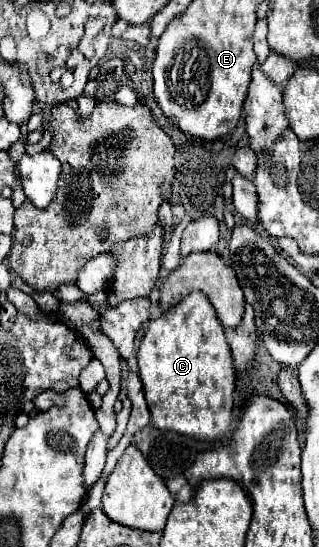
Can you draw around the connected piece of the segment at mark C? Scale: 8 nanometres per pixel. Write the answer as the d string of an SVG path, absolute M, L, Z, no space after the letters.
M193 291L169 313L149 321L137 349L137 363L155 427L199 441L217 441L229 431L235 409L237 373L223 325L203 293Z

